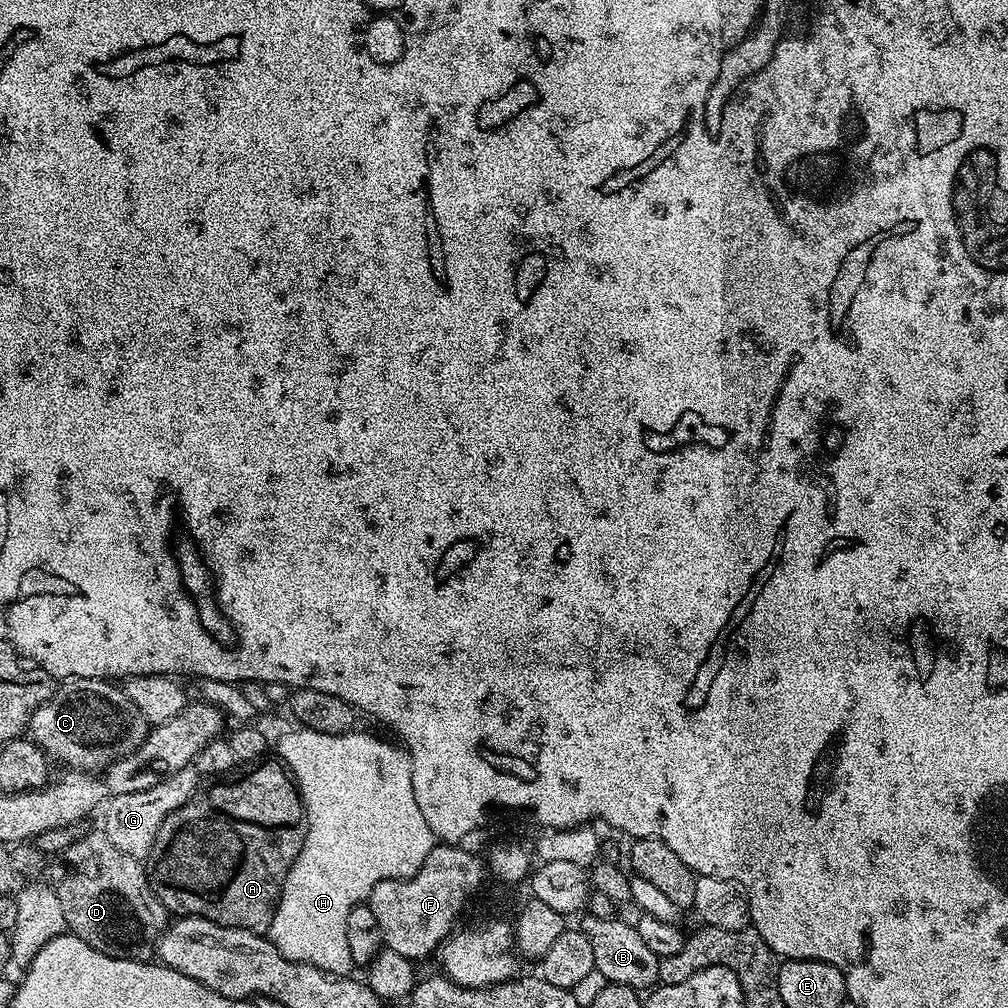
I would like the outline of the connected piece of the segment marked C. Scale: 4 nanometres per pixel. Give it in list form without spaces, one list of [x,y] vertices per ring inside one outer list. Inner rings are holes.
[[[78,676],[61,684],[45,704],[34,710],[30,725],[31,739],[53,761],[61,760],[69,769],[96,774],[109,768],[113,760],[130,754],[148,737],[148,721],[126,698],[123,687],[115,688],[111,679]]]

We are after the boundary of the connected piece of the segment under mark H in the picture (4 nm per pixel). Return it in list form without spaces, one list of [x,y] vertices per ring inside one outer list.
[[[293,727],[293,732],[284,732],[280,736],[280,741],[275,741],[274,752],[286,765],[291,777],[296,782],[296,787],[300,789],[300,798],[304,802],[304,814],[308,817],[308,833],[304,839],[302,850],[294,862],[294,866],[288,872],[288,877],[284,883],[284,889],[280,895],[280,905],[276,907],[274,922],[270,929],[270,939],[274,947],[282,953],[287,960],[297,960],[303,964],[309,964],[315,968],[322,969],[329,976],[347,976],[353,971],[354,965],[350,958],[350,945],[346,942],[346,914],[356,904],[367,901],[370,890],[378,886],[378,882],[383,880],[406,880],[413,876],[426,862],[426,854],[435,848],[438,841],[436,835],[426,826],[426,818],[422,818],[422,810],[418,810],[418,802],[414,802],[414,786],[412,785],[412,762],[403,747],[395,748],[392,744],[387,744],[384,740],[379,740],[376,736],[370,736],[361,730],[353,730],[346,734],[318,734],[318,730],[309,728]]]

